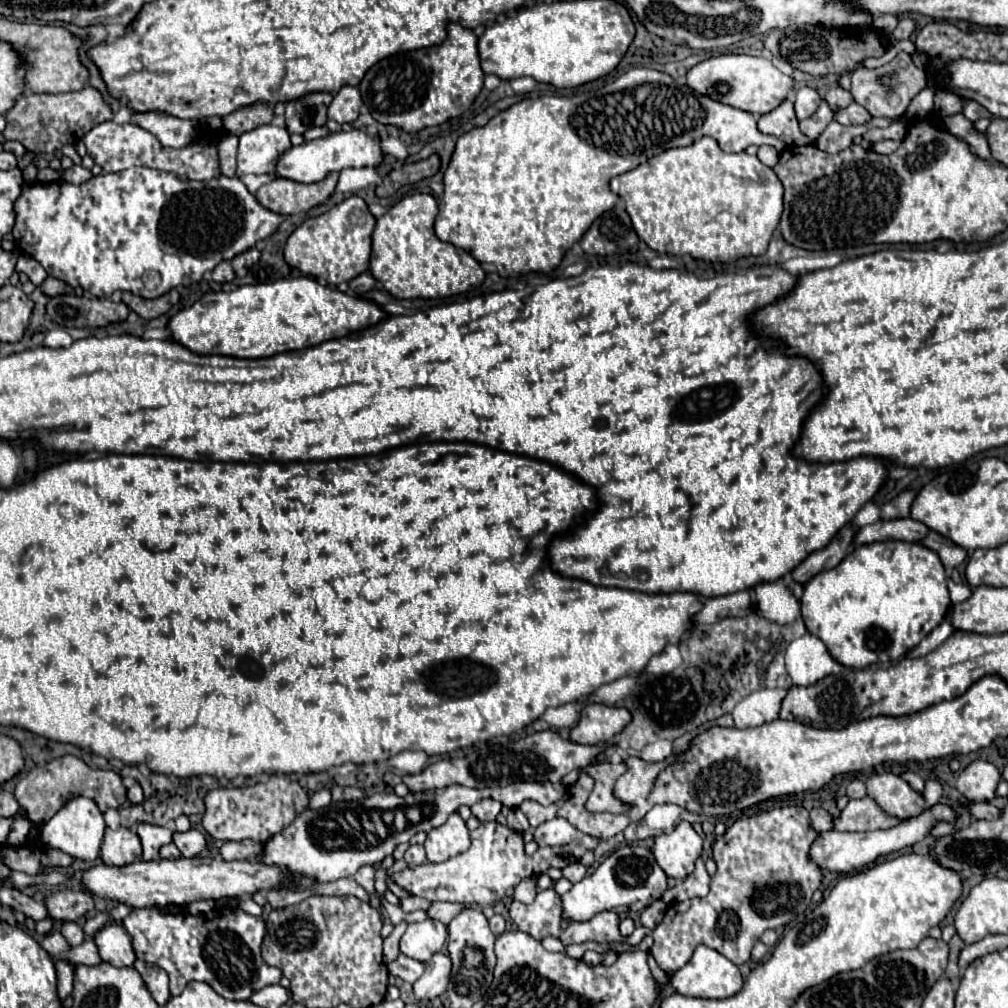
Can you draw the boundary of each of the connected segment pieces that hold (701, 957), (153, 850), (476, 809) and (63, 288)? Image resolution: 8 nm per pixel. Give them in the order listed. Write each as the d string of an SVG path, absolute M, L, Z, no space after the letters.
M699 945L691 957L691 961L671 975L671 987L687 997L703 997L703 999L727 999L741 991L743 979L739 973L739 967L731 963L727 957L717 953L715 949L709 949L705 945Z
M137 825L137 835L143 845L143 861L153 861L159 857L159 849L171 843L171 831L159 825Z
M483 799L483 801L475 803L475 805L471 807L471 811L473 811L473 815L475 815L481 823L485 823L485 821L493 821L493 819L499 815L501 807L503 807L503 805L501 805L499 801L495 801L495 799Z
M47 277L47 279L41 283L41 291L43 291L47 297L55 297L55 295L67 293L67 283L61 281L61 279L55 279L55 277Z

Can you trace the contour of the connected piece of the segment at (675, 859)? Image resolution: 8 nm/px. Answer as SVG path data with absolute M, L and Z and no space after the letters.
M681 821L671 833L655 837L653 847L659 867L673 879L685 879L691 869L695 869L695 861L701 851L703 839L689 821Z

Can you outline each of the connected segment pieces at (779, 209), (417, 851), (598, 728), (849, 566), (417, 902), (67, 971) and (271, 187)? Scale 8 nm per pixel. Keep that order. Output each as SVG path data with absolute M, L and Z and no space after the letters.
M703 137L689 147L667 149L633 171L611 179L611 191L627 203L627 213L637 235L653 251L691 255L707 263L733 263L741 257L763 255L783 213L783 185L775 171L745 151L723 153L711 137Z
M411 845L407 851L405 851L405 861L409 867L415 867L415 865L421 865L427 861L425 857L425 849L423 845Z
M589 703L581 709L577 725L571 729L569 739L579 745L609 743L631 721L631 713L623 707L609 707Z
M907 541L855 547L835 569L815 575L801 597L807 631L827 645L835 661L855 669L897 661L945 619L949 605L947 575L937 553Z
M407 895L407 897L399 899L399 905L405 913L411 913L411 911L417 911L417 909L427 909L429 901L425 901L421 897L415 897L415 895Z
M55 961L55 969L57 969L57 979L59 979L59 997L63 1001L71 993L75 965L71 965L67 961Z
M329 173L319 183L297 183L291 179L275 177L273 181L259 187L255 193L257 201L279 215L291 215L309 211L311 207L323 203L335 191L339 173Z

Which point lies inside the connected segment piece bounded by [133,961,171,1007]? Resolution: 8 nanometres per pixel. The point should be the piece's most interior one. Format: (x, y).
(157, 981)

